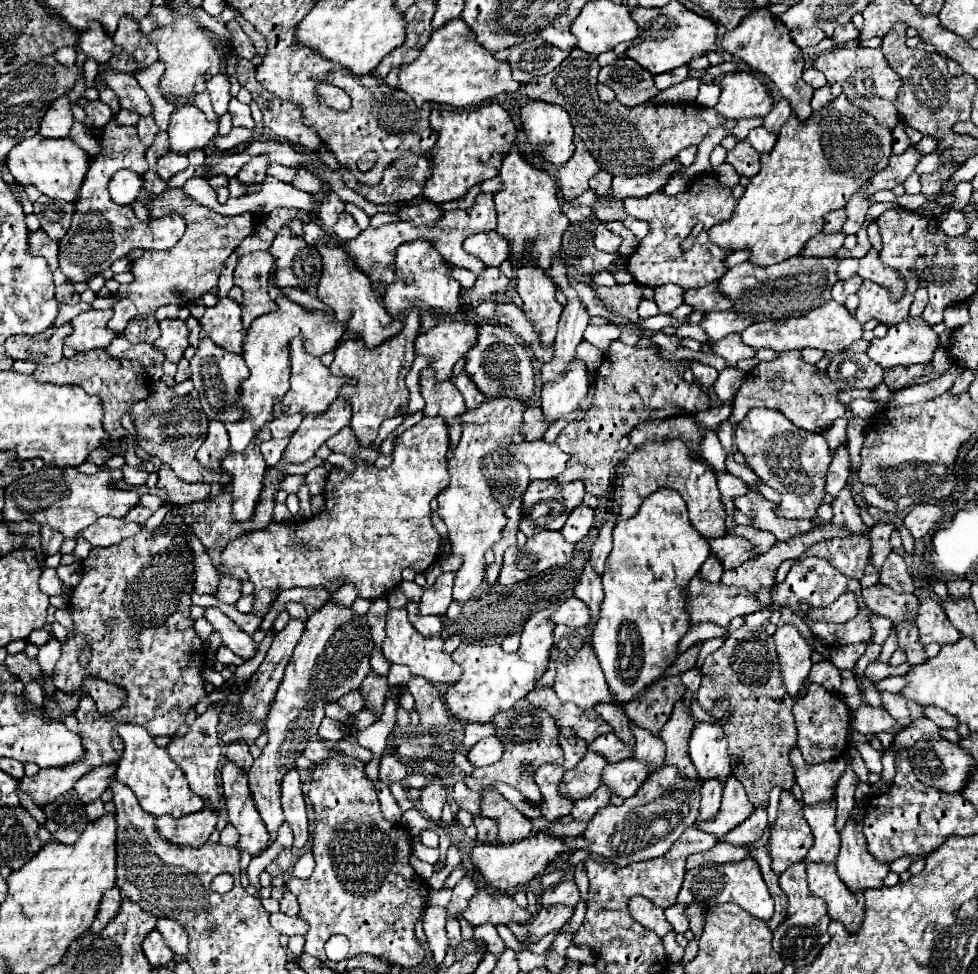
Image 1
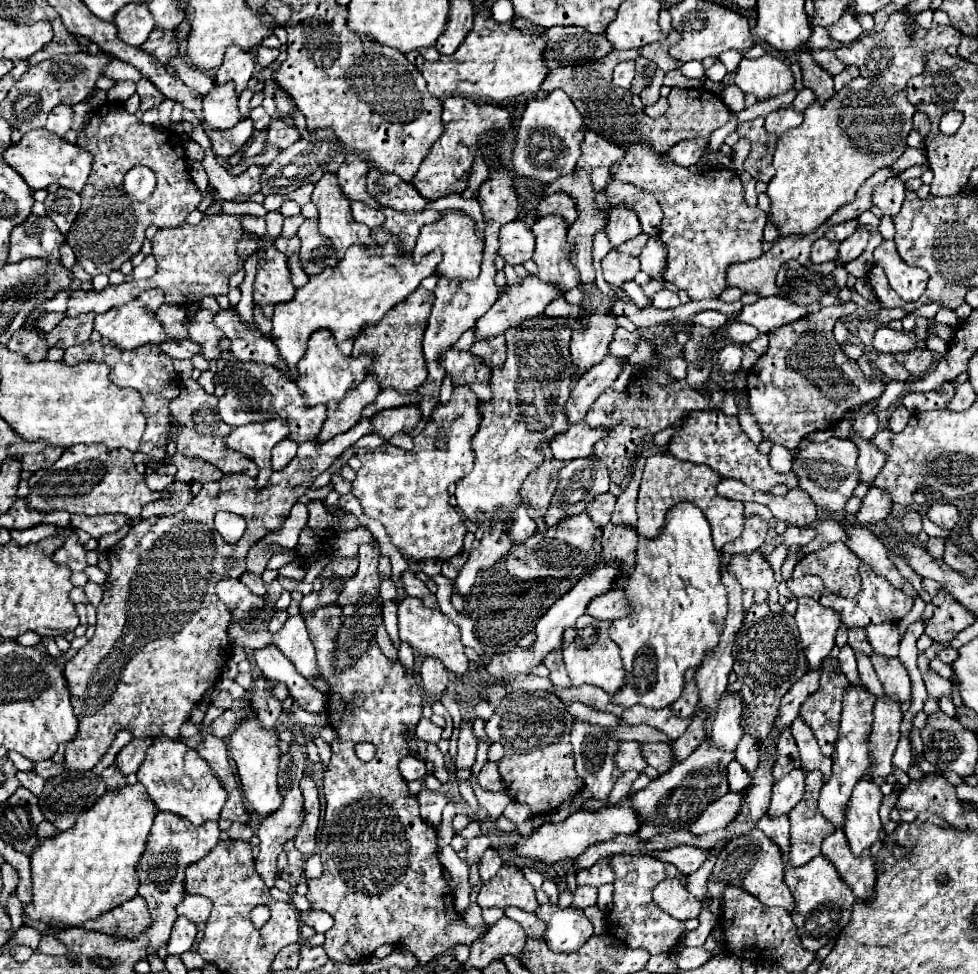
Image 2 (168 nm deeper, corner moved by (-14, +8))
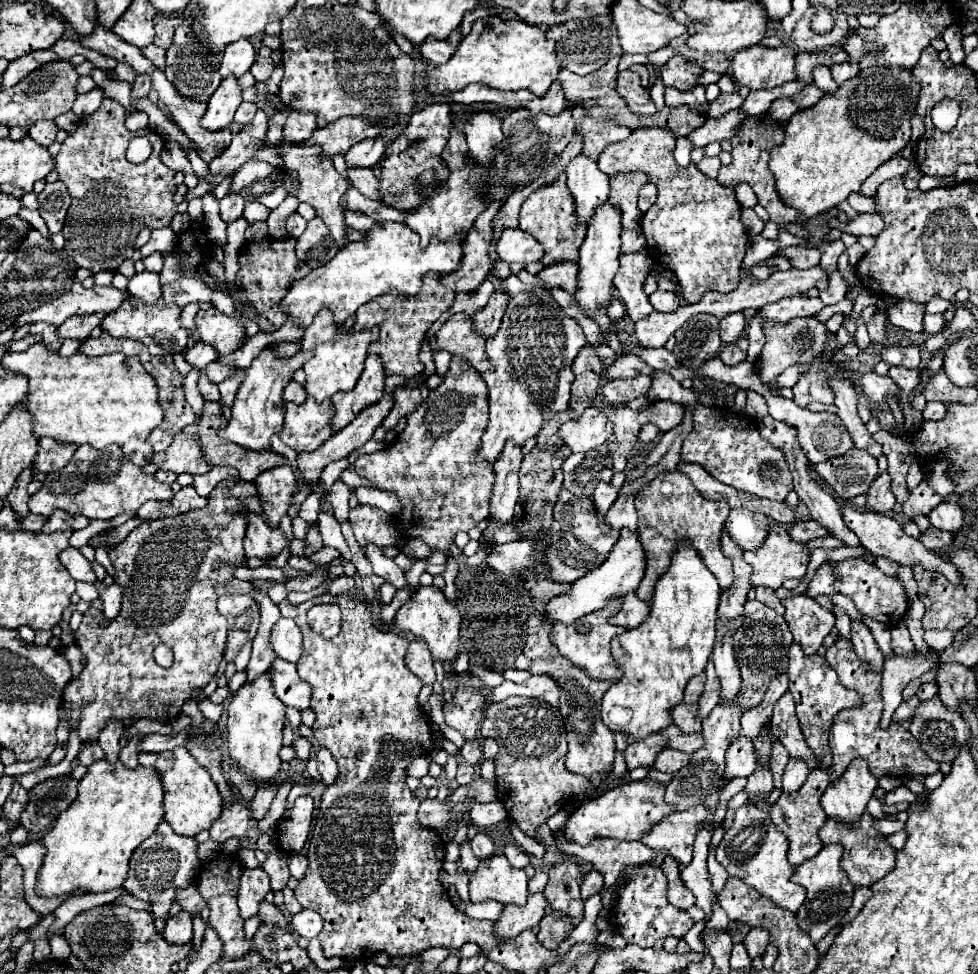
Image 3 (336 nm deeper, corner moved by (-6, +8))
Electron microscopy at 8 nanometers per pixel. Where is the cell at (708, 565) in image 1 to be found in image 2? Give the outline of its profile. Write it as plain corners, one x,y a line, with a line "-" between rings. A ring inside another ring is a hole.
752,516
752,518
746,518
744,520
744,530
742,530
742,536
736,538
734,542
728,542
722,552
730,552
730,554
740,554
740,552
752,552
752,550
758,550
764,540
766,540
766,534
768,534
770,526
766,520
758,518
758,516

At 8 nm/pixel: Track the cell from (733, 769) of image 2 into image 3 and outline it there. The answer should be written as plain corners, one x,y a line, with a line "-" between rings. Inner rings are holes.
738,736
732,746
726,752
726,770
724,780
750,776
756,768
756,756
754,756
754,744
752,740
744,740

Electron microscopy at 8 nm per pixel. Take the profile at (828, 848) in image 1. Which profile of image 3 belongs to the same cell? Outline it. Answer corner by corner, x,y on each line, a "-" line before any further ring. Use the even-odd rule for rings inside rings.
838,638
836,644
826,650
826,660
836,670
842,686
854,688
860,696
860,706
840,710
834,716
834,724
830,728
830,748
832,748
832,766
828,768
830,782
838,780
844,774
844,770
852,764
852,760
856,758
864,758
868,762
870,772
876,778
882,778
882,776
902,778
902,776
912,776
912,774
930,776
940,770
940,764
920,750
920,746
916,744
916,738
908,730
904,730
902,724
892,722
888,730
882,730
878,726
880,722
880,676
868,672
864,664
860,664
852,644

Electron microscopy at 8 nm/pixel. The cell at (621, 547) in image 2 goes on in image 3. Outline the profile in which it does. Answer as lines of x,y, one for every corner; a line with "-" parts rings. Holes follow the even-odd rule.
622,486
618,500
612,504
612,508
606,514
606,522
614,530
628,528
628,530
636,532
638,514
636,514
636,508
634,508
634,492
628,486

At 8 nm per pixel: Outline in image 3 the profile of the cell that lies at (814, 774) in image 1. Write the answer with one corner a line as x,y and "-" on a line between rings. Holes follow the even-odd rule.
786,692
774,706
770,724
772,724
772,736
778,738
786,746
786,750
790,752
792,758
804,760
810,768
820,766
820,760
814,756
812,748
808,748
806,738
800,730
796,710
794,710
794,700
792,700
790,692

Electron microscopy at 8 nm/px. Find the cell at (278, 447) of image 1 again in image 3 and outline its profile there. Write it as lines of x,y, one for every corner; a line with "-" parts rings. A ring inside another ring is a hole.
282,456
282,464
262,472
256,478
260,496
264,496
264,520
266,524
278,526
280,518
286,514
294,492
294,472
290,462

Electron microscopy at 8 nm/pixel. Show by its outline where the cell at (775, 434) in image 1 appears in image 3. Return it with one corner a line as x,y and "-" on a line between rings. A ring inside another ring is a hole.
856,448
848,450
842,456
828,458
820,464
812,464
810,468
818,478
822,478
826,488
838,500
848,500
852,496
866,494
878,470
876,460

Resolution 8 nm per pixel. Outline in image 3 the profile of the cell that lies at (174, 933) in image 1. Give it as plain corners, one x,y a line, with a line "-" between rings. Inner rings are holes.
194,884
188,886
188,888
184,888
184,890
180,890
180,892
176,892
176,902
180,904
180,908
182,908
184,912
188,912
188,914
192,914
192,916
198,914
198,912
202,912
202,910
206,908
204,898
196,892

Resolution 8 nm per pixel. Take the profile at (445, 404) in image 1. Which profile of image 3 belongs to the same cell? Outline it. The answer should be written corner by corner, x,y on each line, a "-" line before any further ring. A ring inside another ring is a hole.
452,314
436,332
436,344
440,350
448,350
452,356
464,358
478,374
492,369
484,355
484,338
474,332
468,314

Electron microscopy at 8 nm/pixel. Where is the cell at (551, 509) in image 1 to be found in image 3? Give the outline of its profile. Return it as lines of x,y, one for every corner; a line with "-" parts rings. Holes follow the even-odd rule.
604,446
586,454
572,454
562,464
562,486
574,496
590,496
598,482
612,480
612,456

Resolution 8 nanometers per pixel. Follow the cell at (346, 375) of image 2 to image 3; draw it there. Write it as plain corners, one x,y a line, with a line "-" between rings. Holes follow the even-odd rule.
322,308
322,312
314,316
314,322
306,328
306,332
302,336
302,348
310,350
314,354
302,366
302,370
306,372
306,394
312,396
314,400
322,402
324,398
330,398
336,392
352,390
362,374
366,350
372,342
376,342
376,336
378,336
378,328
364,330
358,334
340,332
340,326
334,324
334,320
332,320
332,312
328,312
328,308
326,310

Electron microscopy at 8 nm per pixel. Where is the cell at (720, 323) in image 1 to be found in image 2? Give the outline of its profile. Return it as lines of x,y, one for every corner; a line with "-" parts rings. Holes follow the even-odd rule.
772,296
772,298
760,298
752,306
744,306
736,320
752,324
754,328
760,330
760,334
768,334
772,328
792,324
794,320
800,320
802,316
818,310
820,310
820,304
798,306
788,302
786,298

